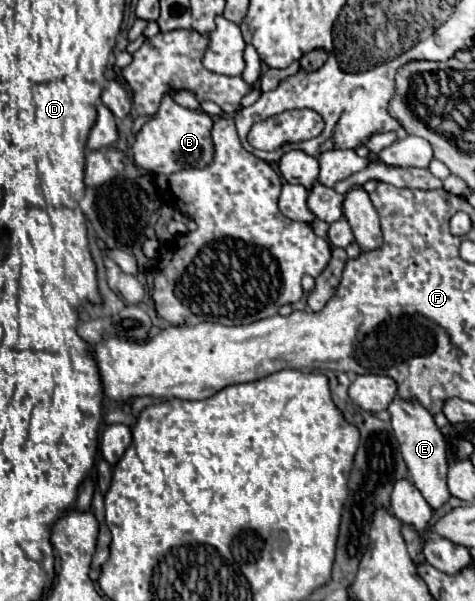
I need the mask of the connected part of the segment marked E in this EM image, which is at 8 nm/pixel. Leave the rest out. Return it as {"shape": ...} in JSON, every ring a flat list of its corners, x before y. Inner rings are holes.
{"shape":[[394,398,388,406,388,412,392,414,392,428,396,434,396,440,402,448,404,462,412,474,412,480,416,488,422,492,422,496,428,500,432,508,440,508,448,498,448,486,446,486,446,472,448,472,448,462,446,462,446,438,434,424,432,414,416,400,404,400,404,398]]}

